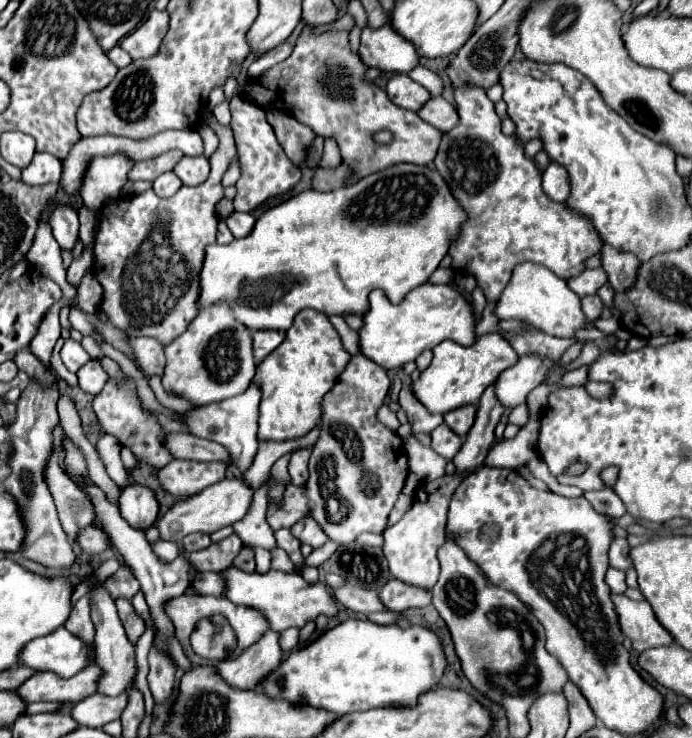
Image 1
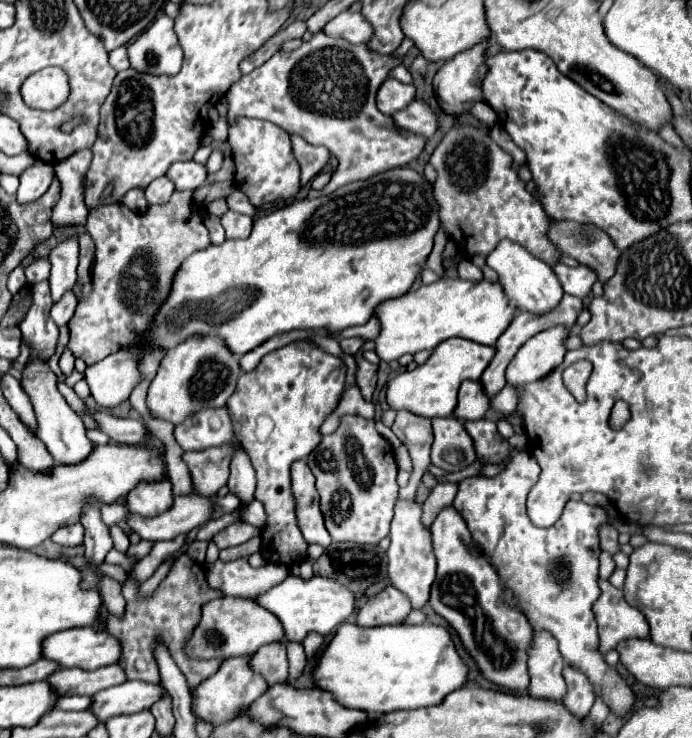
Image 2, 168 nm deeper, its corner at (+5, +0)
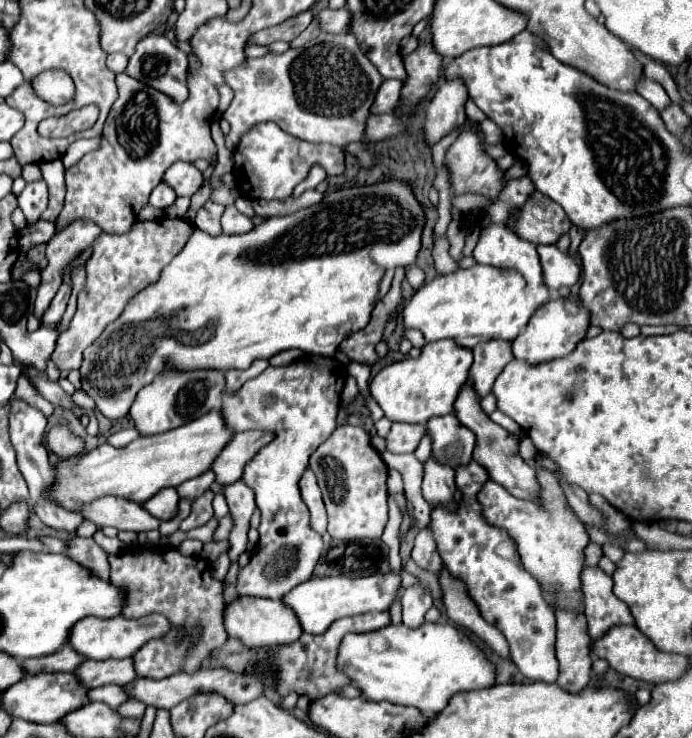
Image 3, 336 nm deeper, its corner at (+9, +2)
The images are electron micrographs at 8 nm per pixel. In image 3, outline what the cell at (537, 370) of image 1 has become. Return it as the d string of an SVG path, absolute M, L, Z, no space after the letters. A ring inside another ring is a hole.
M570 294L568 298L556 298L540 306L534 316L530 318L528 326L520 332L520 336L512 342L512 350L516 358L528 360L532 364L540 364L546 360L562 358L570 354L576 344L586 336L586 330L590 326L590 314L580 302L578 294Z

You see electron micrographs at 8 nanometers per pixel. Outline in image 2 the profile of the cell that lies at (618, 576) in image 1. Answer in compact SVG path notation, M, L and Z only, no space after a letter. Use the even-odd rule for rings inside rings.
M602 552L600 554L600 578L608 580L616 570L616 564L614 564L614 558L608 554L608 552Z

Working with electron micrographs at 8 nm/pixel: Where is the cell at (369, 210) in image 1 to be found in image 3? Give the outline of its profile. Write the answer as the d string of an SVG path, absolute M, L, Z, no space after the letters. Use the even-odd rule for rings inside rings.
M390 180L390 182L380 182L380 184L372 184L372 186L362 186L362 188L352 186L352 188L328 192L320 204L302 208L302 210L288 214L288 216L266 218L262 224L254 226L248 234L240 234L240 236L226 236L226 234L208 236L196 228L192 232L188 244L182 248L182 252L176 254L176 258L162 270L158 282L154 282L152 286L148 286L140 294L136 294L132 298L132 302L128 302L128 306L124 308L120 318L116 318L112 324L108 324L106 330L100 334L100 338L84 350L84 360L80 366L82 388L88 392L88 396L96 402L96 408L106 418L120 420L128 414L138 390L144 388L146 384L150 384L166 368L174 368L174 370L204 370L204 368L208 368L208 370L220 370L220 372L246 370L252 366L254 360L270 360L274 354L290 350L290 348L298 348L306 354L332 358L336 354L338 344L344 338L348 338L348 334L362 330L370 322L370 314L372 314L376 302L390 290L394 270L398 266L412 266L414 264L416 254L420 250L422 226L424 226L424 212L422 212L422 206L418 204L418 200L414 198L410 186L400 180Z

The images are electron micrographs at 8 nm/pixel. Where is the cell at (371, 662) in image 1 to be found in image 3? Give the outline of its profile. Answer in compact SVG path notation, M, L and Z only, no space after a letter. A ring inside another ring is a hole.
M422 624L420 628L386 626L368 634L348 634L338 650L338 668L344 670L356 688L362 690L362 696L368 700L388 700L400 706L416 706L424 710L424 714L438 714L450 702L450 698L458 692L482 690L496 684L496 666L486 658L486 654L466 636L464 630L452 624Z

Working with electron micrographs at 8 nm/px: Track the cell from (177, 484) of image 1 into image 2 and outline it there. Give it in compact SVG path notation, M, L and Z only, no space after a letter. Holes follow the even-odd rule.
M206 448L200 452L184 452L182 460L186 462L192 478L192 486L200 496L214 496L228 480L232 448Z

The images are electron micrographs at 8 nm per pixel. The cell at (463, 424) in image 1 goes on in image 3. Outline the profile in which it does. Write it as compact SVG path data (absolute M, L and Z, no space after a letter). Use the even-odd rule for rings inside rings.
M482 342L476 346L474 364L470 368L470 380L474 390L484 398L490 394L492 384L500 370L512 362L512 342Z

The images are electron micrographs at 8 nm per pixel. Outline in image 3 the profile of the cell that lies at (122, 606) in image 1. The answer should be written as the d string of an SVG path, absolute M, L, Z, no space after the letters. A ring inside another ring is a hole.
M74 536L66 544L66 554L92 570L98 578L108 580L110 578L110 564L108 564L108 554L94 542L94 538L80 538Z

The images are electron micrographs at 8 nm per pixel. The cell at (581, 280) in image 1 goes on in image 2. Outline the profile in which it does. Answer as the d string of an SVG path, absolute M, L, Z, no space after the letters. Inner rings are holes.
M556 264L554 272L556 272L564 292L572 294L572 296L578 296L578 298L588 296L592 286L594 286L594 282L596 282L596 274L586 266L568 268L564 264Z

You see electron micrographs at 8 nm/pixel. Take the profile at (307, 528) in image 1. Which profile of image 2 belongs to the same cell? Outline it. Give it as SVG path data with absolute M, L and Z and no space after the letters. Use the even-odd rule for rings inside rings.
M296 460L292 464L292 494L296 504L298 528L308 544L330 544L330 534L324 528L324 520L318 506L318 492L314 486L314 476L306 464L306 460Z

